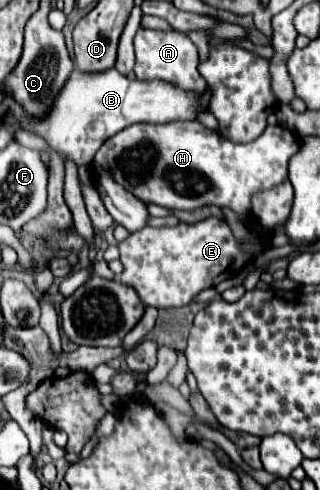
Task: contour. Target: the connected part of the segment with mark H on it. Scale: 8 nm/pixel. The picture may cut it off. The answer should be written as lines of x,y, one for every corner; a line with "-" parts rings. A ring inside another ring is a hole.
199,121
171,125
135,123
103,143
95,155
95,165
101,165
103,151
105,169
111,177
145,203
181,211
215,205
245,217
251,213
257,193
287,181
289,159
299,147
299,135
281,125
269,125
249,143
235,143
219,137
217,131
207,129

